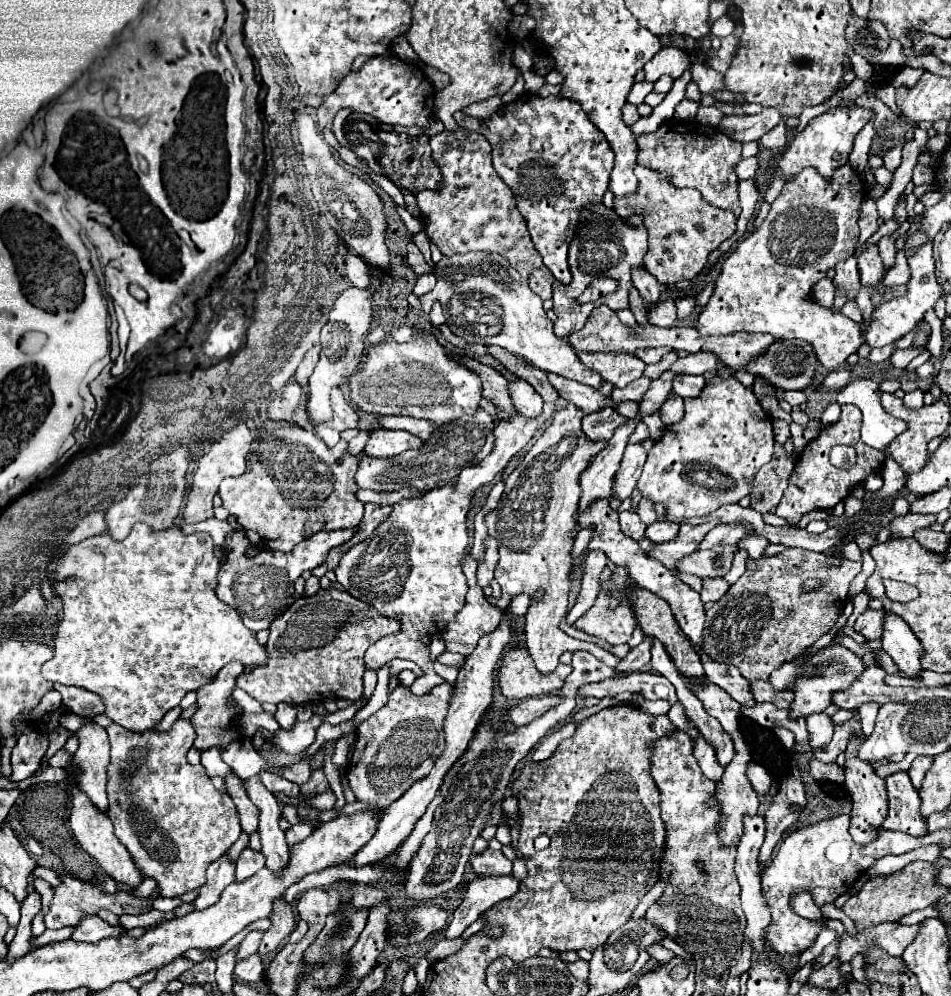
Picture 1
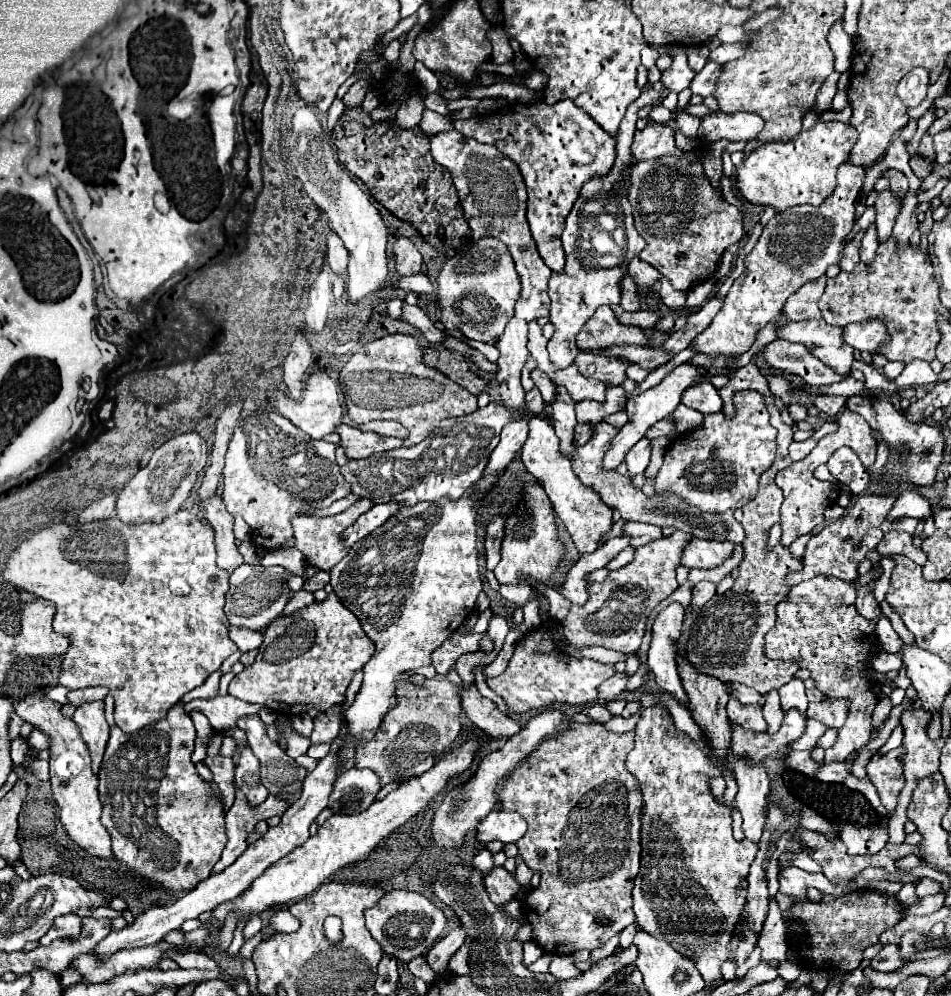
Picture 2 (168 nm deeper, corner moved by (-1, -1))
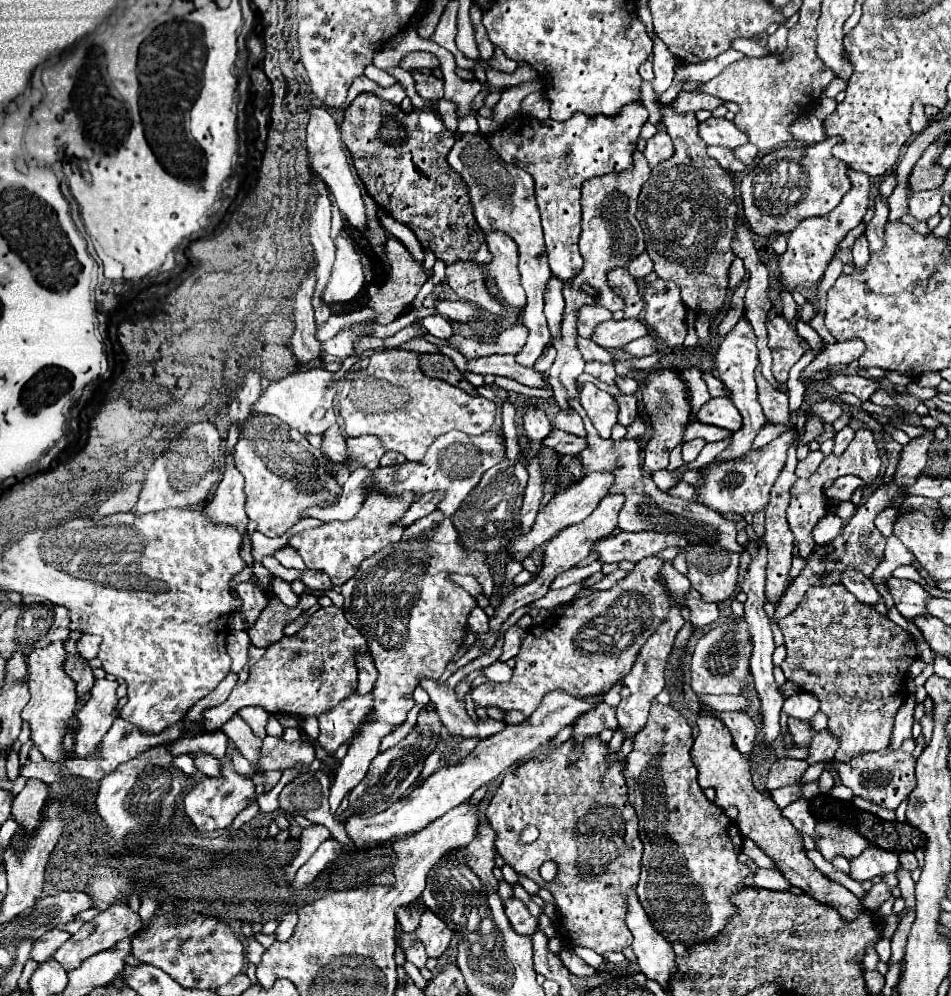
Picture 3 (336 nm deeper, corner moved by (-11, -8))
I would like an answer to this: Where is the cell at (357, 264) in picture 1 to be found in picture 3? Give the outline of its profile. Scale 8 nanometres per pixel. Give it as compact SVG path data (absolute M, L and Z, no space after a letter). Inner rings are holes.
M331 202L331 216L333 216L333 220L331 220L331 236L335 238L343 230L343 218L341 218L341 212L339 212L335 202Z

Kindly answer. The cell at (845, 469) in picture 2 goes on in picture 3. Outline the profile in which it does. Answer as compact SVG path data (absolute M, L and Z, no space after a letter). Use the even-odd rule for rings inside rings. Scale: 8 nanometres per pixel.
M841 476L841 478L837 478L837 480L833 482L833 486L831 486L829 490L825 490L823 494L825 494L827 498L849 500L851 494L853 494L853 490L855 490L857 486L865 486L863 480L859 480L857 476Z

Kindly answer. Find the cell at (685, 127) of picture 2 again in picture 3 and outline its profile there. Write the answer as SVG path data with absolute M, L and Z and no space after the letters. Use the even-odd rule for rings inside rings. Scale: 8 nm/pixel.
M708 146L707 154L716 159L723 170L727 170L727 172L735 174L735 172L743 172L745 170L745 164L735 158L735 154L731 149L723 146Z

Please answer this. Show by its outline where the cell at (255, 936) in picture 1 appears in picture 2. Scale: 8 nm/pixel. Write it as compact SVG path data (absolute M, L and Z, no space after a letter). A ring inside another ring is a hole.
M251 917L251 919L247 921L245 929L243 929L243 937L245 937L245 939L251 939L251 937L255 937L255 935L261 931L261 927L263 927L263 921L261 921L261 917Z

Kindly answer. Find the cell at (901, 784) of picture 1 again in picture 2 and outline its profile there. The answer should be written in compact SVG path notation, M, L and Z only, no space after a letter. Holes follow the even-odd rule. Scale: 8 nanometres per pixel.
M899 747L899 749L885 753L885 755L873 755L869 765L867 765L867 777L877 787L881 803L889 811L889 817L895 813L897 797L905 785L903 767L899 761L901 753L903 753L903 749Z

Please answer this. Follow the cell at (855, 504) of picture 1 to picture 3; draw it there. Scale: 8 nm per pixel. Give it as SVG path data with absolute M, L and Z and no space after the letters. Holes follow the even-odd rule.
M827 514L823 520L819 520L819 524L817 524L817 526L813 528L813 532L811 532L815 544L817 544L817 546L823 546L823 544L831 542L831 540L839 534L841 526L843 526L843 522L841 522L839 516Z

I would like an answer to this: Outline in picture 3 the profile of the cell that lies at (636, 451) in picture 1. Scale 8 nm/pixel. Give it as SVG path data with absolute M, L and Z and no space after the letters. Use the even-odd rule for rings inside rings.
M653 368L647 374L645 386L641 388L643 392L643 410L647 414L649 424L653 426L653 436L647 442L643 454L643 470L653 474L657 470L665 470L669 464L669 448L673 450L677 444L683 444L683 432L689 424L689 414L691 414L691 396L687 384L681 380L681 376L675 370L669 368Z

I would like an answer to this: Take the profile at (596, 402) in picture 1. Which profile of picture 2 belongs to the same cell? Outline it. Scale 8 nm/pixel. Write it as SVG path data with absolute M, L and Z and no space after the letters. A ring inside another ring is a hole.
M533 369L531 371L531 379L539 387L545 403L553 403L555 401L555 395L557 395L557 385L545 373L541 373L541 369Z

